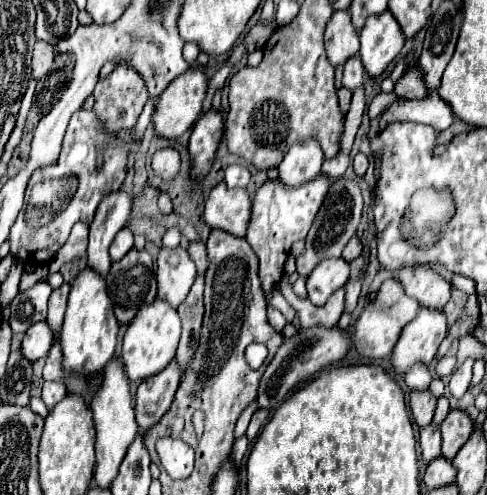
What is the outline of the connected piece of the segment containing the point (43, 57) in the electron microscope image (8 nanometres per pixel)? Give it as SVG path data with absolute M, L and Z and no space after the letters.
M36 41L34 55L32 55L32 77L40 79L52 69L54 61L54 47L46 41Z

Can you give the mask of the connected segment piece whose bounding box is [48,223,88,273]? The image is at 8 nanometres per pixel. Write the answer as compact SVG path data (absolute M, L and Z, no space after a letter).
M76 223L72 227L72 233L66 241L66 245L56 253L54 261L48 265L48 273L56 273L64 263L78 259L82 265L86 265L86 249L88 249L88 225Z

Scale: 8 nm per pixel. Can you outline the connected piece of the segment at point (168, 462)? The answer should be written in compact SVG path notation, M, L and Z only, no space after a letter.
M180 441L156 443L162 467L172 479L186 479L194 469L194 449Z

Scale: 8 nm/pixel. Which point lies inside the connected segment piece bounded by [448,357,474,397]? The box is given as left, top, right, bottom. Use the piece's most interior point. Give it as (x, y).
(460, 381)

